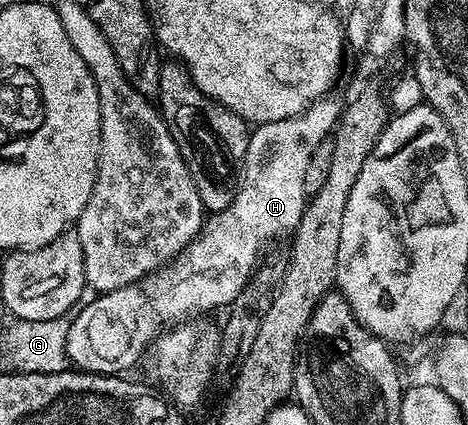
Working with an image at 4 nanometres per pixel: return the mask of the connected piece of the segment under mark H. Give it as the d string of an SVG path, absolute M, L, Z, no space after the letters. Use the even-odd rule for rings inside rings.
M330 94L321 96L297 116L256 125L249 133L247 154L239 172L237 193L231 206L227 206L227 210L210 215L201 233L174 260L145 277L143 286L140 283L128 284L119 290L94 295L90 304L82 303L70 319L67 330L68 363L74 369L96 372L99 376L128 373L128 368L135 367L137 359L140 361L146 355L146 349L157 339L162 329L169 330L209 314L205 312L213 312L216 308L225 310L232 306L235 298L239 298L239 294L249 285L254 272L262 263L261 251L272 240L277 240L280 236L288 237L299 226L299 218L307 203L304 183L311 154L319 149L324 140L332 137L342 111L343 100L336 94Z

